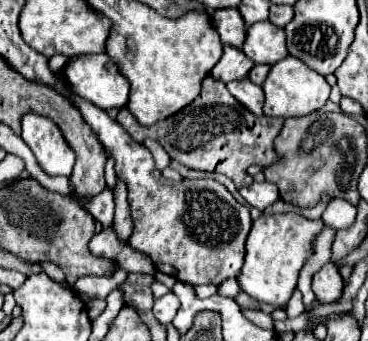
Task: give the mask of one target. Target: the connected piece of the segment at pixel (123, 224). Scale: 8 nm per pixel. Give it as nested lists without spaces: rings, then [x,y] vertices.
[[[116,180],[113,194],[115,198],[114,230],[120,241],[127,244],[132,234],[133,222],[127,200],[127,187],[122,180]]]

